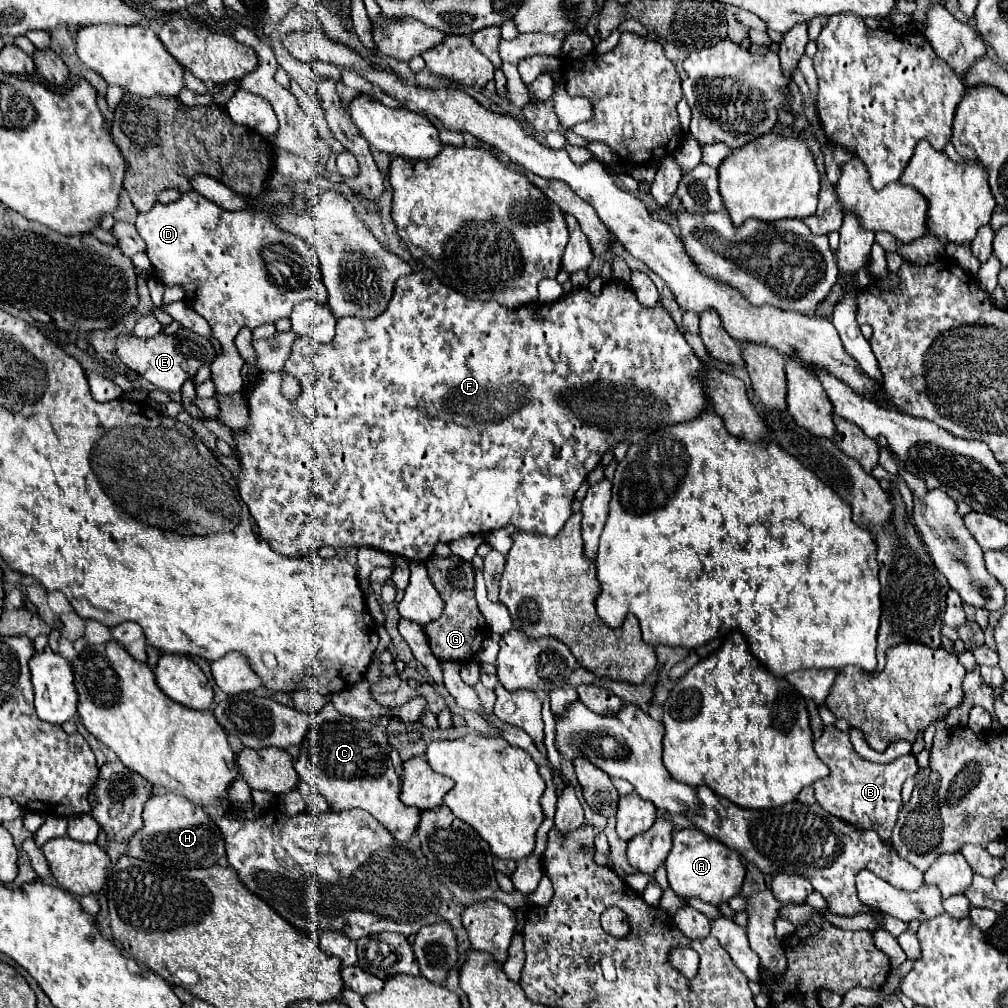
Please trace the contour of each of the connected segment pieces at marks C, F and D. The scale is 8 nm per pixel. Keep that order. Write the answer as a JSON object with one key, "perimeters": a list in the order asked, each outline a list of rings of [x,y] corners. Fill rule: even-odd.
{"perimeters":[[[[332,702],[312,716],[310,730],[300,744],[300,756],[294,768],[306,784],[326,798],[330,810],[342,812],[362,808],[400,842],[410,840],[420,822],[418,810],[400,802],[400,780],[390,762],[386,732],[370,722],[342,716]]],[[[428,268],[420,270],[420,272],[414,272],[412,276],[404,276],[400,280],[396,280],[396,286],[394,286],[394,296],[388,304],[388,308],[376,316],[376,318],[356,318],[356,316],[344,316],[338,320],[338,332],[334,336],[332,342],[328,344],[322,344],[322,342],[316,342],[308,336],[298,336],[292,344],[292,352],[284,364],[284,370],[294,374],[302,386],[302,392],[296,400],[286,400],[280,392],[280,384],[282,384],[282,378],[278,372],[260,372],[256,382],[250,382],[248,388],[246,388],[246,400],[248,400],[248,412],[250,412],[250,420],[248,420],[248,426],[244,430],[238,430],[234,432],[234,444],[240,452],[240,474],[234,478],[236,484],[238,484],[238,490],[240,490],[240,496],[242,500],[248,504],[250,508],[250,514],[252,518],[256,520],[258,528],[260,528],[260,536],[270,544],[270,548],[282,556],[314,556],[316,550],[320,550],[322,546],[332,546],[332,548],[376,548],[376,550],[382,550],[382,552],[388,552],[392,556],[400,556],[400,558],[406,558],[406,560],[412,560],[412,562],[426,562],[432,552],[434,552],[434,546],[438,542],[452,542],[452,540],[458,540],[460,536],[466,536],[466,534],[490,534],[492,530],[500,530],[504,526],[514,526],[518,530],[524,530],[524,532],[532,532],[532,534],[548,534],[548,536],[556,536],[560,532],[560,528],[566,524],[566,520],[572,516],[572,500],[574,500],[574,494],[576,490],[580,488],[580,484],[586,480],[588,472],[592,472],[598,462],[602,460],[602,454],[606,450],[612,450],[618,442],[622,440],[630,440],[630,442],[638,442],[642,440],[644,436],[648,436],[650,432],[654,432],[656,428],[664,428],[668,424],[678,424],[678,422],[688,422],[688,420],[694,420],[704,408],[704,396],[700,392],[700,380],[696,378],[698,374],[698,368],[700,368],[700,360],[696,358],[696,354],[692,352],[692,348],[688,346],[688,342],[684,340],[684,334],[676,328],[672,316],[658,304],[656,308],[644,308],[640,306],[640,302],[636,300],[634,292],[630,286],[626,286],[624,282],[606,282],[604,288],[602,288],[602,294],[600,296],[594,296],[588,288],[576,288],[572,290],[570,294],[564,294],[560,296],[556,302],[552,304],[528,304],[524,308],[518,308],[518,310],[508,310],[500,304],[496,304],[494,300],[490,302],[476,302],[476,300],[468,300],[466,296],[460,296],[460,292],[456,292],[454,288],[448,288],[446,284],[440,284],[440,280],[436,278],[436,274],[432,274]]],[[[190,192],[182,194],[180,200],[170,204],[156,202],[152,210],[138,214],[134,226],[148,244],[148,258],[156,270],[156,276],[164,282],[164,286],[182,284],[186,288],[186,304],[206,318],[212,328],[212,336],[222,345],[222,354],[211,365],[211,378],[216,384],[216,392],[220,394],[232,394],[242,390],[240,370],[244,366],[244,360],[238,354],[236,344],[232,344],[240,328],[246,326],[254,330],[256,326],[262,326],[266,322],[288,318],[292,308],[308,298],[322,304],[326,302],[328,294],[322,284],[316,252],[300,236],[280,230],[272,222],[272,216],[268,216],[268,212],[230,212],[206,200],[198,192]]]]}

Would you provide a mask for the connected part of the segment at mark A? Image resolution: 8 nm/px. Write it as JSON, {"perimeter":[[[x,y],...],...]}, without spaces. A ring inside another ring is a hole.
{"perimeter":[[[684,828],[674,834],[674,844],[666,858],[666,870],[668,870],[670,888],[680,898],[694,896],[710,904],[728,902],[732,896],[740,894],[746,876],[746,866],[742,862],[740,852],[724,846],[716,838],[710,838],[694,828]]]}

